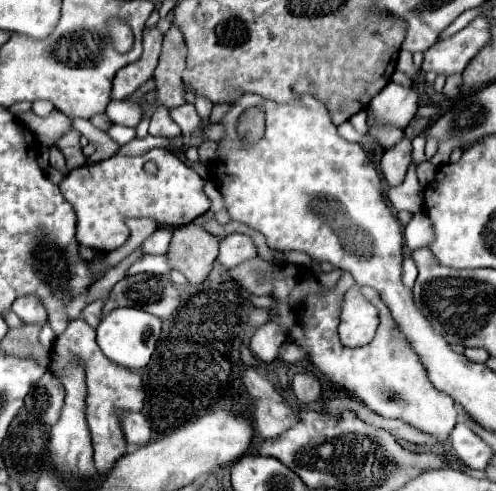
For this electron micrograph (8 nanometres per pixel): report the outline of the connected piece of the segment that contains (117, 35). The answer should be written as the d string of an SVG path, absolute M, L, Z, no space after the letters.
M110 21L108 23L108 29L110 29L110 37L114 41L114 47L124 53L130 49L132 45L132 33L130 33L130 27L122 21Z

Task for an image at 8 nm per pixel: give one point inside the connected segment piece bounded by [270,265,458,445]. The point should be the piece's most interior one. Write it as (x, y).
(387, 375)

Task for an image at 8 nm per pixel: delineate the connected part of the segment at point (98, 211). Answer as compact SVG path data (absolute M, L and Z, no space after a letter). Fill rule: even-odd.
M152 149L140 157L114 155L100 163L86 163L72 169L58 187L76 209L76 241L104 253L114 251L128 241L130 229L124 223L126 217L148 217L158 225L182 227L210 209L210 201L202 189L204 179L166 149ZM146 161L154 161L158 165L156 175L148 175L144 171Z

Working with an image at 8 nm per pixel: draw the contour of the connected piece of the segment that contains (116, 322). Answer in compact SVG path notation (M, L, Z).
M118 307L100 321L100 325L96 329L96 341L102 349L102 353L110 361L134 371L134 369L142 369L148 365L148 361L156 349L156 341L160 339L160 331L162 331L162 319L154 317L152 313L134 309L134 307Z

